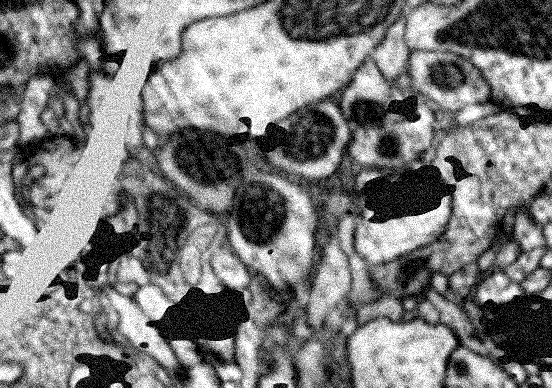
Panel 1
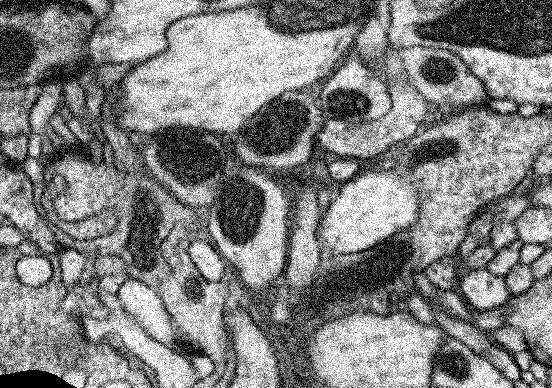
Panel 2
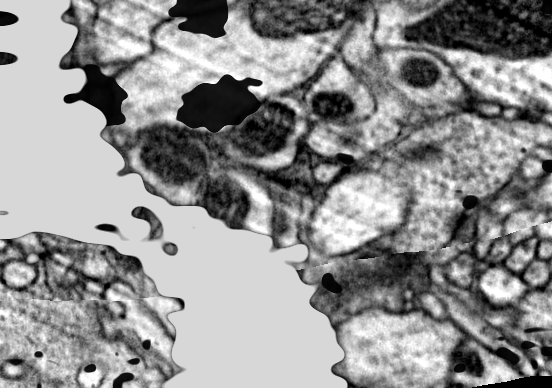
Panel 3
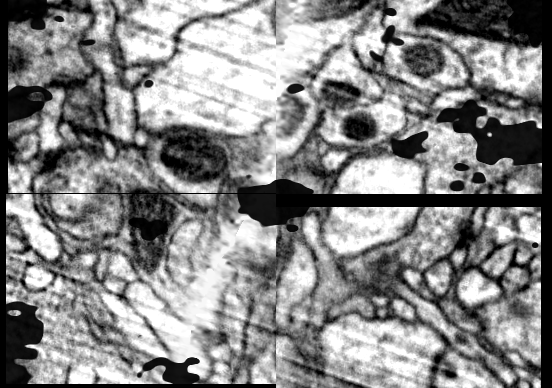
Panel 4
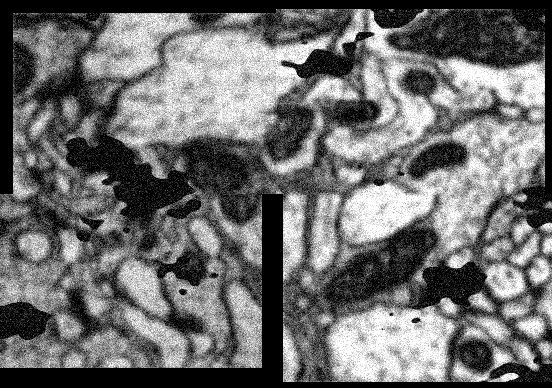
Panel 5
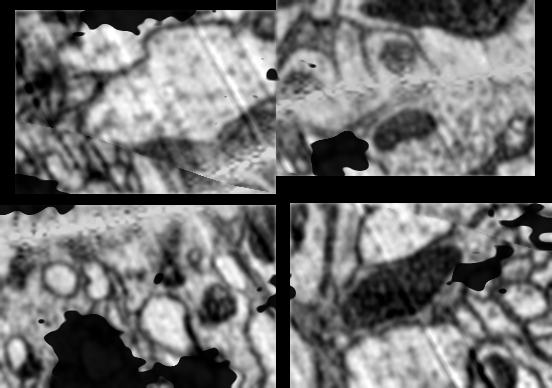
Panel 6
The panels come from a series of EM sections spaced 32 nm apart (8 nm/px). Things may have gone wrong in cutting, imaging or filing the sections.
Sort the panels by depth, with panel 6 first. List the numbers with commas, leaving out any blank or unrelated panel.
6, 5, 2, 3, 1, 4

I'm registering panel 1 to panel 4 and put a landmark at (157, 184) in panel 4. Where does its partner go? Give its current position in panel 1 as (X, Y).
(170, 186)

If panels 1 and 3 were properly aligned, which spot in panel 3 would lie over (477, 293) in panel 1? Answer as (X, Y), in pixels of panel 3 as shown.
(481, 285)

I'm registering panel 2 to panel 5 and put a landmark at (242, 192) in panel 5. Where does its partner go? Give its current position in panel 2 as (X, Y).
(215, 182)

